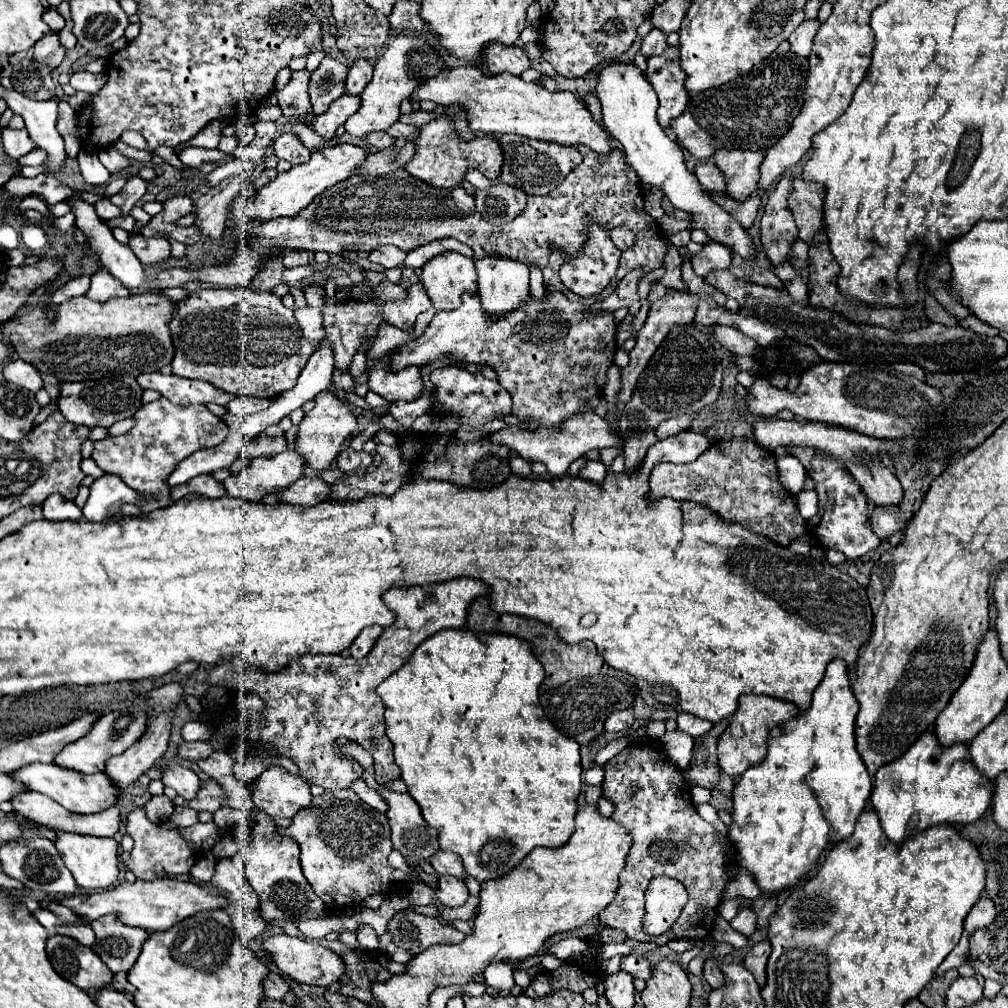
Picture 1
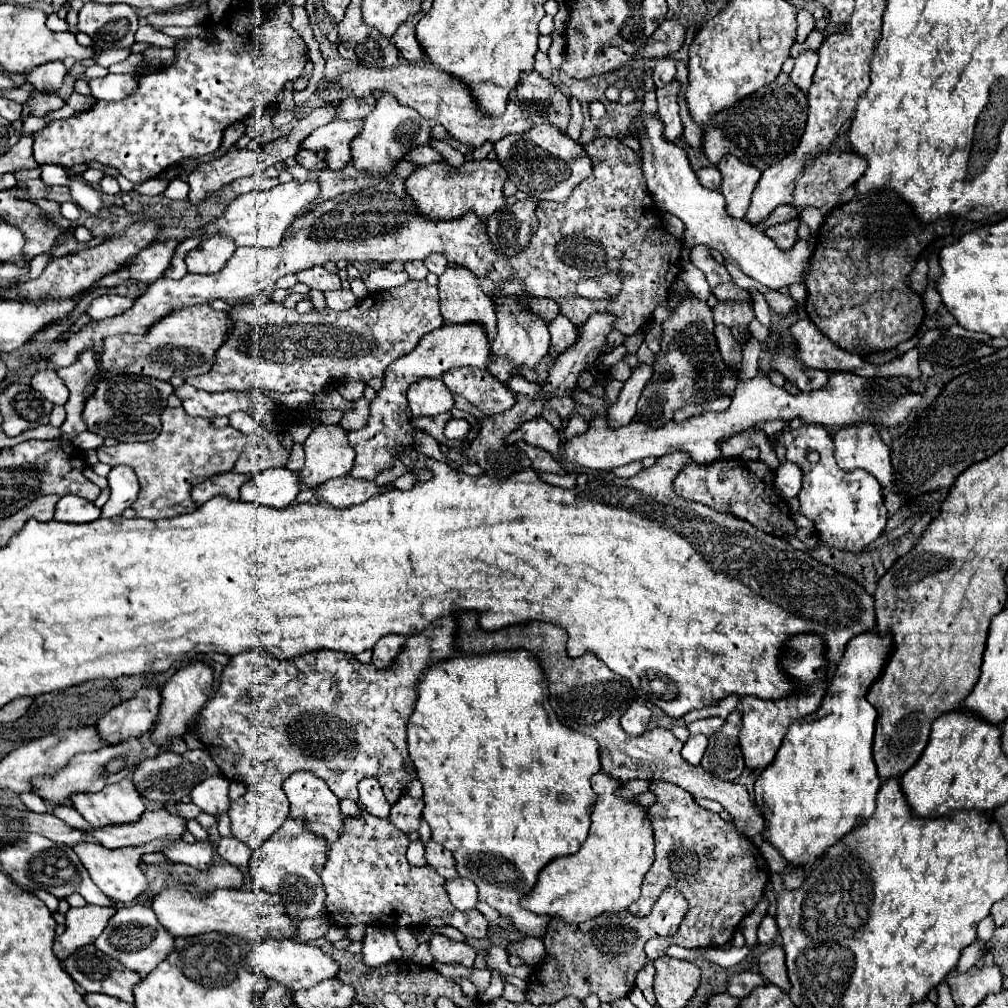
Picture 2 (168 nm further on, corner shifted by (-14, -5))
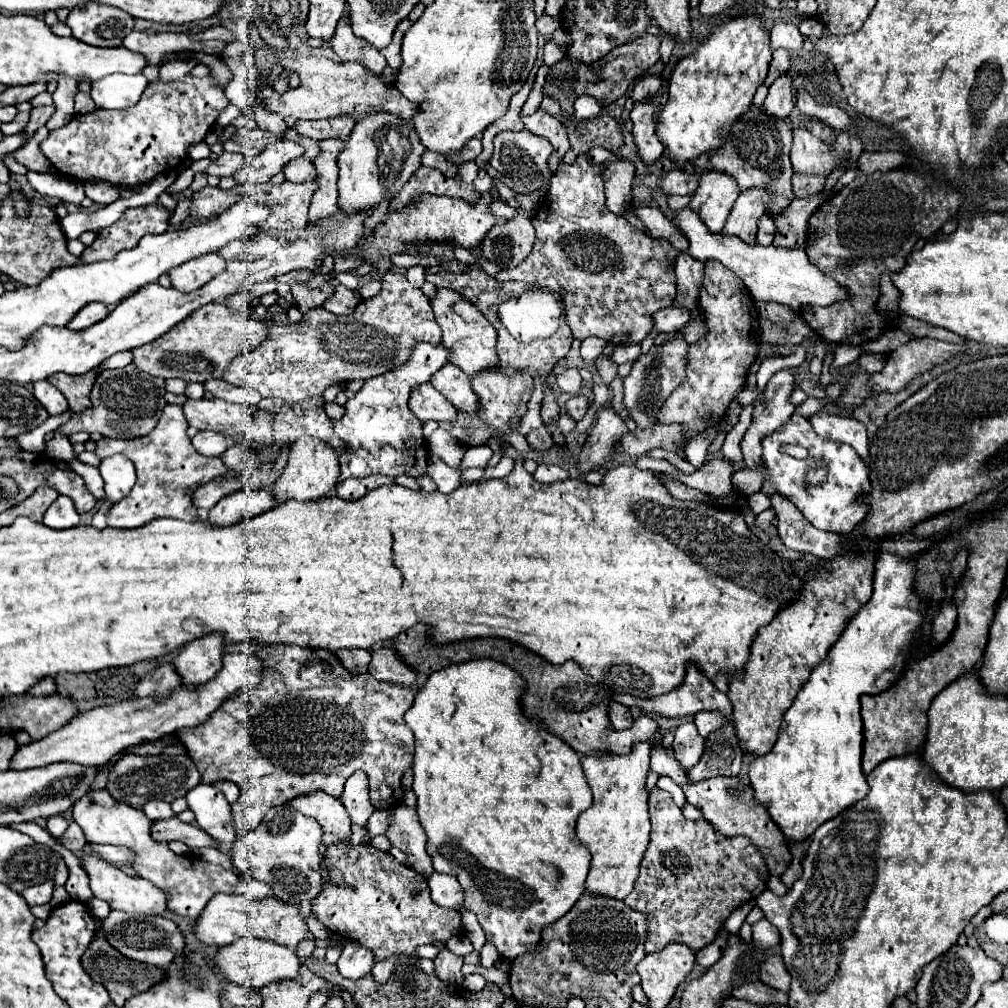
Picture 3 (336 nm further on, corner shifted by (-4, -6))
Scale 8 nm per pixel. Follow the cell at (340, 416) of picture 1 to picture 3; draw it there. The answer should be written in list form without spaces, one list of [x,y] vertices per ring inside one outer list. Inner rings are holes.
[[[302,436],[290,446],[290,458],[282,472],[282,476],[276,480],[272,494],[276,500],[318,500],[326,496],[338,482],[340,466],[338,466],[338,454],[336,450],[326,444],[320,438]]]

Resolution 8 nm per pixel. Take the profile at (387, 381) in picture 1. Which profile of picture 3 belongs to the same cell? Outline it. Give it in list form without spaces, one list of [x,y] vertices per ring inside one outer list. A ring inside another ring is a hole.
[[[430,382],[420,384],[416,390],[412,390],[408,408],[422,422],[428,422],[428,420],[454,422],[456,420],[456,408],[438,390],[434,390]]]

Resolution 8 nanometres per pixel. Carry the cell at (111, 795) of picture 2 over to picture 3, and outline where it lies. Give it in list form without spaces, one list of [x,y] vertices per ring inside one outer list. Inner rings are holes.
[[[108,788],[90,790],[88,794],[84,794],[84,798],[76,800],[72,806],[72,816],[74,816],[74,822],[82,828],[84,836],[90,844],[116,844],[116,846],[132,848],[136,852],[136,860],[134,860],[132,868],[138,872],[138,876],[150,880],[166,896],[170,896],[168,908],[178,912],[184,918],[196,920],[198,914],[202,912],[202,908],[206,906],[206,902],[218,892],[244,894],[248,898],[272,896],[270,886],[264,882],[236,876],[234,872],[230,872],[222,866],[204,862],[200,856],[192,856],[192,854],[178,856],[178,854],[174,854],[166,842],[156,842],[150,836],[152,820],[148,820],[142,810],[136,810],[136,808],[122,804],[122,802],[116,802],[110,796]]]

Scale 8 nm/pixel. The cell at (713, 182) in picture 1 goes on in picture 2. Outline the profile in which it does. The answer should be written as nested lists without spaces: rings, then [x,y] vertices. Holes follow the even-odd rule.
[[[702,167],[696,171],[696,177],[698,177],[700,185],[704,185],[706,189],[718,189],[720,187],[720,173],[716,167]]]

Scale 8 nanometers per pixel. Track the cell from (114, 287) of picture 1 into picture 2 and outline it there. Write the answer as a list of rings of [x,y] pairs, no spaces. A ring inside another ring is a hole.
[[[116,293],[100,295],[90,303],[86,313],[90,313],[92,321],[102,321],[102,319],[108,319],[108,317],[114,317],[118,313],[128,311],[132,307],[132,303],[134,303],[134,299],[122,297],[122,295],[116,295]]]

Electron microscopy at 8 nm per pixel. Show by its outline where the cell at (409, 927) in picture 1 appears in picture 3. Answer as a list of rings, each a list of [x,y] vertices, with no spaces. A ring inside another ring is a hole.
[[[448,948],[440,950],[440,954],[434,958],[434,966],[436,966],[436,974],[442,982],[446,982],[446,984],[462,984],[464,982],[464,976],[460,972],[462,956],[450,952]]]

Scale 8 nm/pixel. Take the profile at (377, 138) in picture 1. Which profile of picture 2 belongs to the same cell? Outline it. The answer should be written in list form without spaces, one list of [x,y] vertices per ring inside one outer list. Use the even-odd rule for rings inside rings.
[[[422,145],[412,149],[412,153],[408,153],[408,161],[416,163],[416,165],[430,165],[430,163],[444,163],[446,159],[430,145]]]

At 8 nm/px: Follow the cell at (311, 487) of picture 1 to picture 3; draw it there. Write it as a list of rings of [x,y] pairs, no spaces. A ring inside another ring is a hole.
[[[374,474],[374,476],[366,476],[366,478],[348,478],[336,486],[336,496],[342,500],[358,500],[364,494],[368,494],[370,490],[392,484],[392,482],[394,482],[394,478],[384,476],[384,474]]]

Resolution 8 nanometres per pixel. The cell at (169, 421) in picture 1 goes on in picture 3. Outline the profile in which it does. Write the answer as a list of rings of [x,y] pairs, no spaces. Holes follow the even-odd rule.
[[[166,404],[158,426],[148,436],[132,440],[102,438],[96,442],[94,454],[98,458],[124,454],[136,466],[138,480],[134,488],[126,498],[108,510],[108,526],[112,528],[138,528],[158,516],[194,522],[198,518],[198,510],[192,506],[192,492],[196,486],[202,486],[204,482],[228,472],[218,456],[202,456],[196,452],[188,436],[188,422],[182,414],[182,408],[174,404]]]

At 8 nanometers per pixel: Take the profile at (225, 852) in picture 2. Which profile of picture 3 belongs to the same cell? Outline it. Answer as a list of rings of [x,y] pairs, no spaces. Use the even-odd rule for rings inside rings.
[[[198,784],[186,794],[188,808],[196,814],[198,826],[214,838],[214,848],[222,854],[232,854],[236,830],[232,826],[230,804],[214,784]]]

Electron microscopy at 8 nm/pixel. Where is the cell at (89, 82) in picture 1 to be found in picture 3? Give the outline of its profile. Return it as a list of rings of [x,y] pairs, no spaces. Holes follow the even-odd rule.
[[[110,74],[92,82],[92,100],[98,108],[128,108],[134,106],[148,80],[142,74]]]

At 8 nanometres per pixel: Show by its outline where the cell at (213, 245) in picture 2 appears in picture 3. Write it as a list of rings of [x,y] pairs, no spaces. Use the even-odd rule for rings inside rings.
[[[204,254],[170,269],[167,273],[173,288],[190,292],[210,282],[222,270],[224,270],[224,260],[220,254]]]

